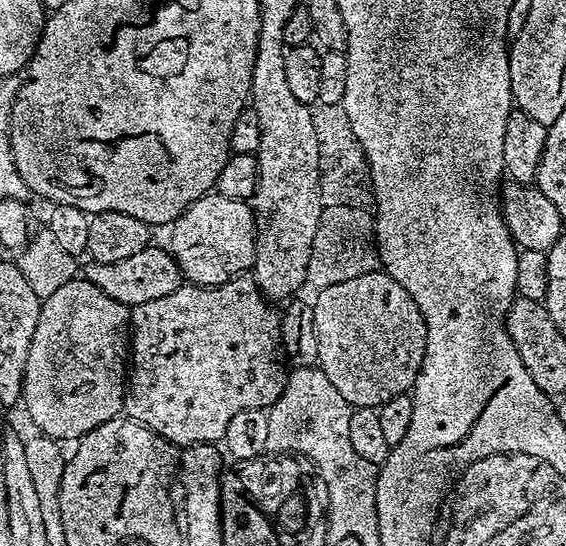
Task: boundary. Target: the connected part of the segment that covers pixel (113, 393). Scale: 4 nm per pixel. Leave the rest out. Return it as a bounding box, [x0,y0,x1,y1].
[23,277,130,441]

